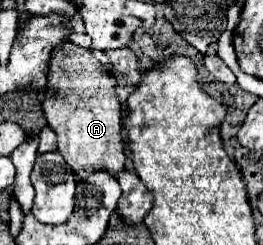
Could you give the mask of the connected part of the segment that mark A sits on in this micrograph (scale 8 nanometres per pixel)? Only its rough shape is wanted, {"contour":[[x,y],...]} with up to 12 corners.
{"contour":[[93,51],[51,57],[43,111],[85,181],[125,171],[115,79]]}

